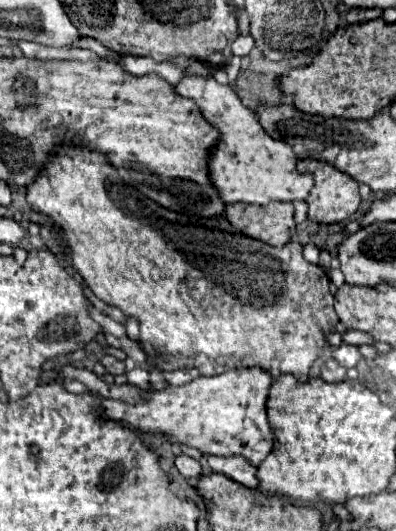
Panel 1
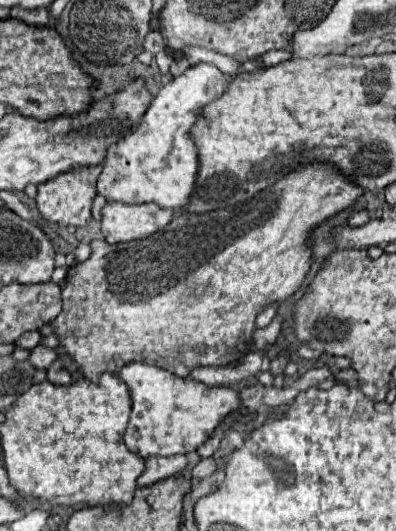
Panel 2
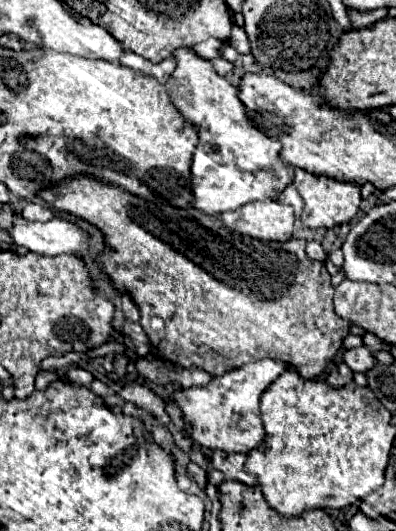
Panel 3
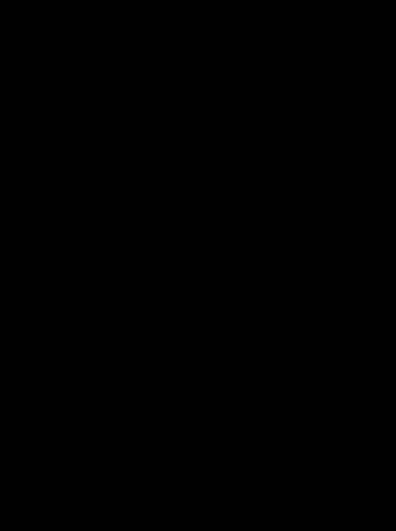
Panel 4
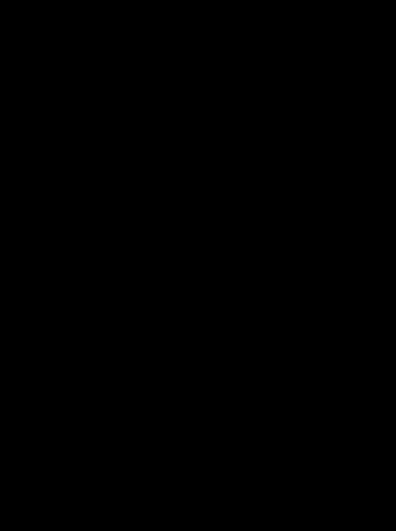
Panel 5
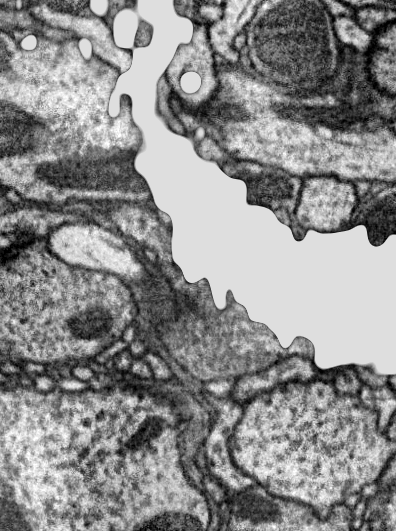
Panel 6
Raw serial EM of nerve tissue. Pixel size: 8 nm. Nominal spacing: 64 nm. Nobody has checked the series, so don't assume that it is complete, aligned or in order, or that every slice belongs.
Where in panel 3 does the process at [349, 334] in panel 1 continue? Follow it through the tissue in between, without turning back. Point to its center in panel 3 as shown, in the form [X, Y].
[371, 342]

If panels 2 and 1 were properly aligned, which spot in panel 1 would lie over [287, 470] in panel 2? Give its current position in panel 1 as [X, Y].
[108, 470]

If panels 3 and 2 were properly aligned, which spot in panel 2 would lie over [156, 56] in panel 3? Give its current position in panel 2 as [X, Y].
[239, 56]

